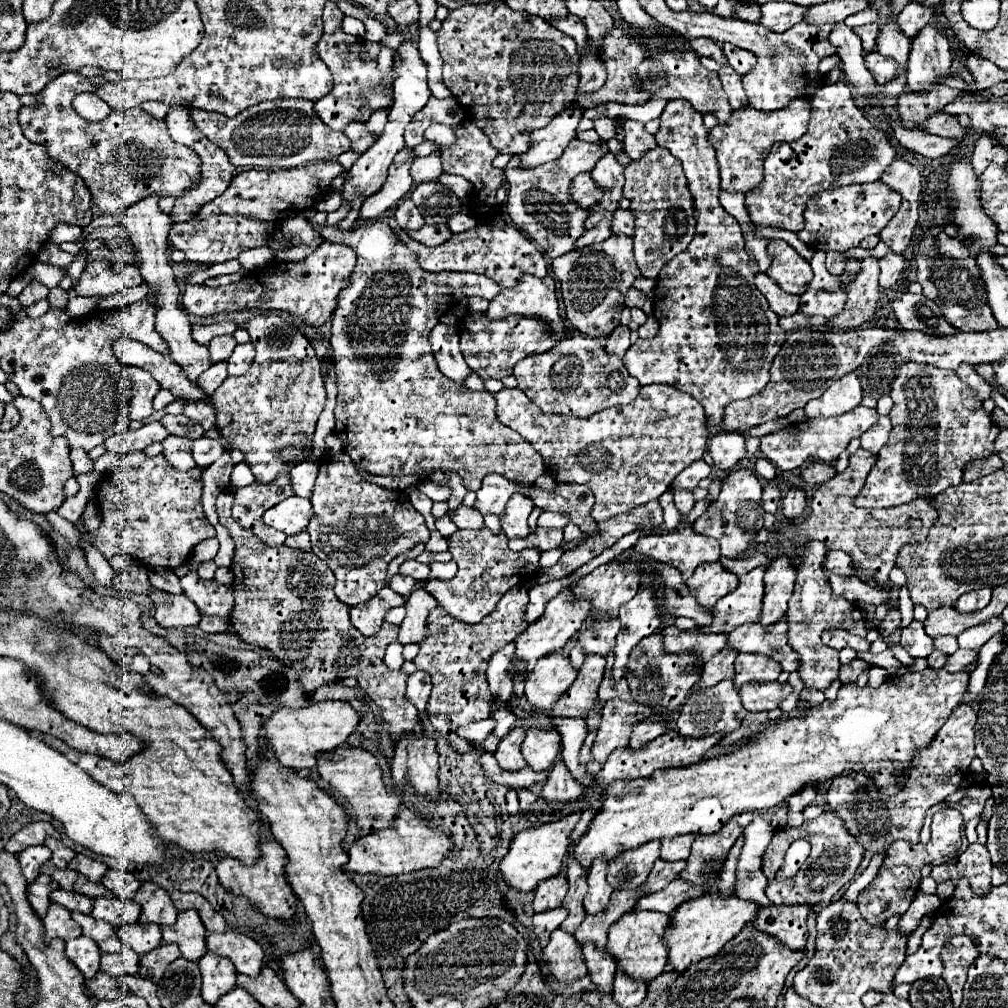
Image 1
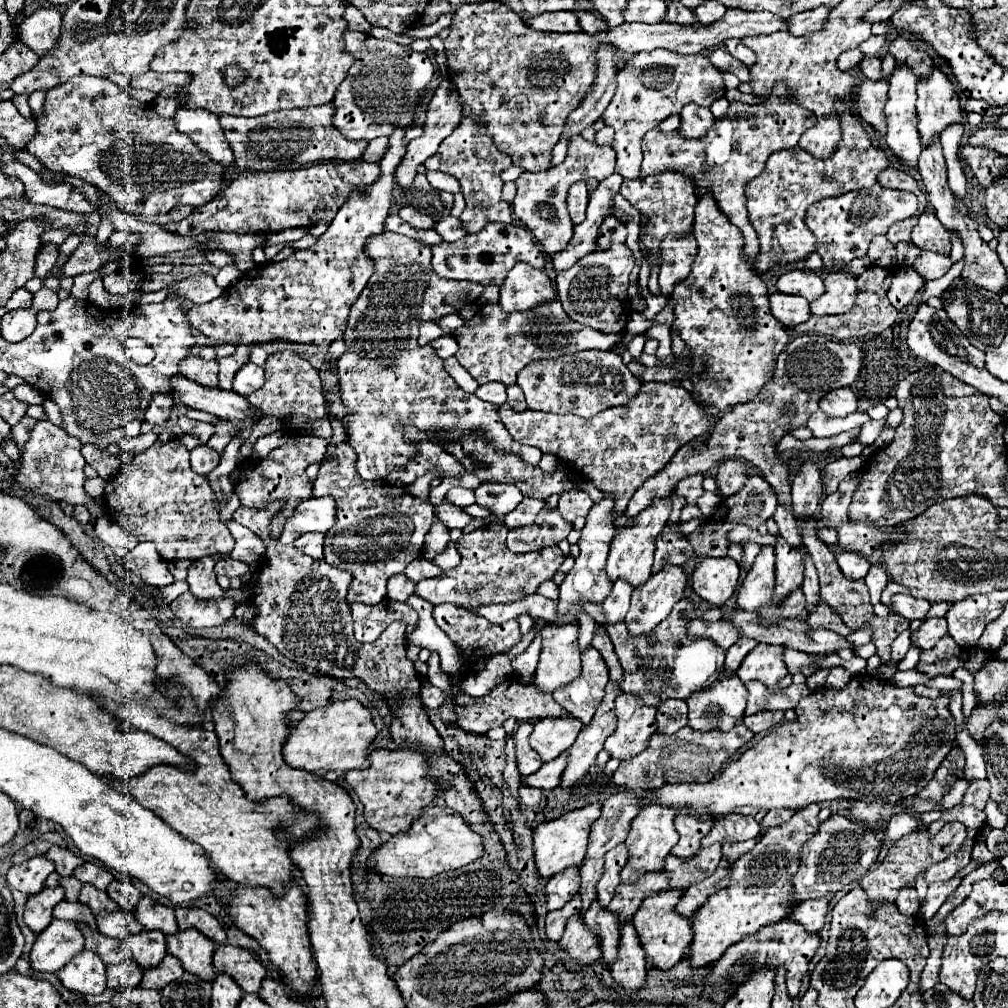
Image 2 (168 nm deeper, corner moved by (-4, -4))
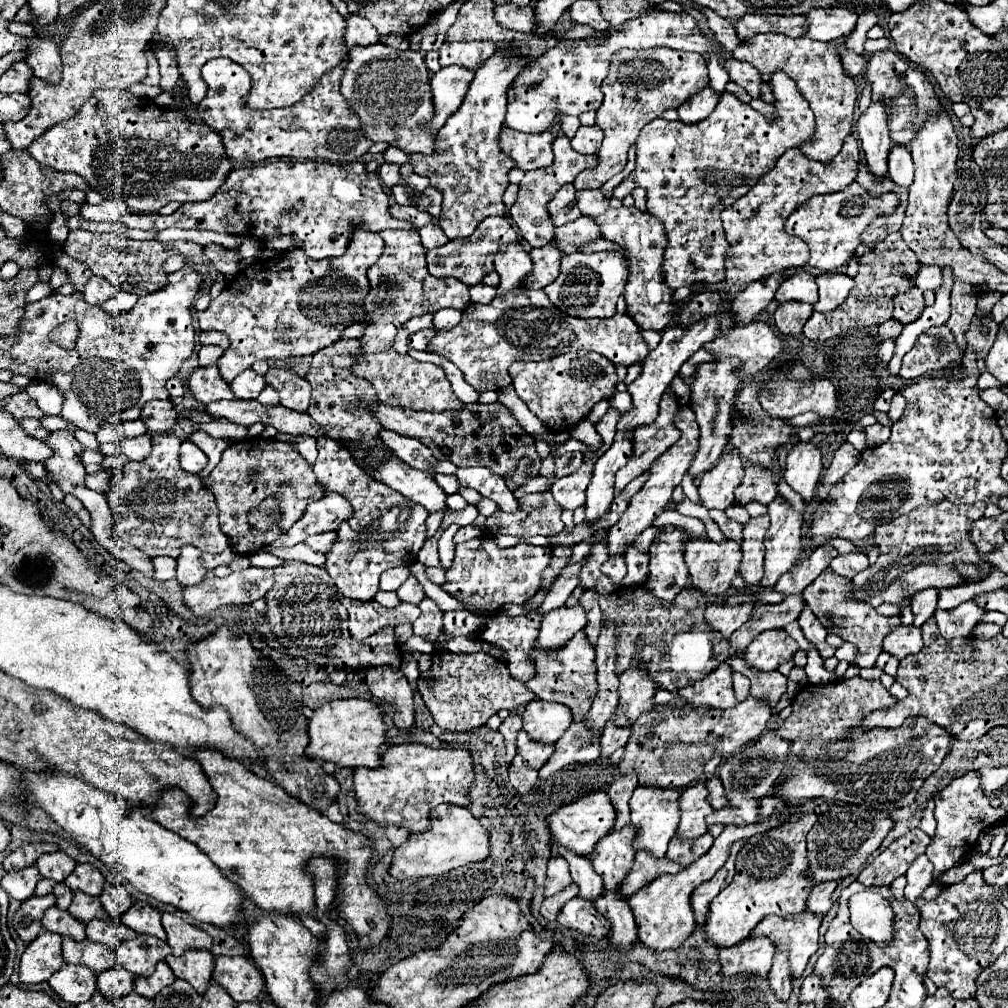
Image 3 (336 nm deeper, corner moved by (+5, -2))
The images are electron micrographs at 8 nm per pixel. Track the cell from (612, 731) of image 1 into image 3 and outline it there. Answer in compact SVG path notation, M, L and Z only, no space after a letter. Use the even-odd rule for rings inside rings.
M638 667L628 669L620 675L618 693L620 703L614 719L616 727L630 727L642 713L648 713L654 707L652 697L656 693L656 687L646 679L646 671L638 671Z

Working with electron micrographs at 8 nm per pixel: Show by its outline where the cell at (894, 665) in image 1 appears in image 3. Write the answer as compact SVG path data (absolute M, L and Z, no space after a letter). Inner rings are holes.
M832 545L816 547L806 559L802 559L796 567L792 567L792 571L782 575L782 579L774 585L774 591L782 593L782 597L800 595L820 575L820 571L830 565L832 555L836 553L838 551Z

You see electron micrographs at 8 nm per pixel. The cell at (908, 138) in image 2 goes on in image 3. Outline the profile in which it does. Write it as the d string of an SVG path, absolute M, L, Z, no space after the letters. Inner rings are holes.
M892 145L888 155L888 175L892 181L896 181L902 187L910 187L914 179L914 163L908 147L904 145Z

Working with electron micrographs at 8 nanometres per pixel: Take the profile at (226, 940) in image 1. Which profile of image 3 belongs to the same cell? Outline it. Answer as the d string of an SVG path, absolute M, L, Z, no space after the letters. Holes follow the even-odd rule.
M214 957L212 979L224 987L236 1003L256 1001L264 989L262 973L246 957Z

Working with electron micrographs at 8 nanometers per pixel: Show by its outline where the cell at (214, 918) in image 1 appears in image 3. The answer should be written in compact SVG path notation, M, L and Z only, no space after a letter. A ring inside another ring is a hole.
M162 913L162 925L168 933L168 945L174 955L182 955L186 949L212 949L214 939L200 927L186 923L182 917Z

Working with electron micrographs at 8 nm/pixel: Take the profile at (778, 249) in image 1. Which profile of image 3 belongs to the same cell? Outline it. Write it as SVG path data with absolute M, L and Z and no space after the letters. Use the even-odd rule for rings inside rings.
M802 271L794 273L792 277L784 279L782 285L776 291L776 301L806 301L806 303L816 303L818 301L818 289L814 283L814 275Z

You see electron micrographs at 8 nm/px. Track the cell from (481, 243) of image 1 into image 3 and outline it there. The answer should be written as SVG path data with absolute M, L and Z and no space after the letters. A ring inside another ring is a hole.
M486 217L470 237L452 239L442 247L428 249L426 253L428 271L434 277L454 277L466 285L478 285L484 275L494 271L494 257L500 251L500 247L516 245L516 243L520 243L518 233L514 231L514 227L508 223L506 217Z

